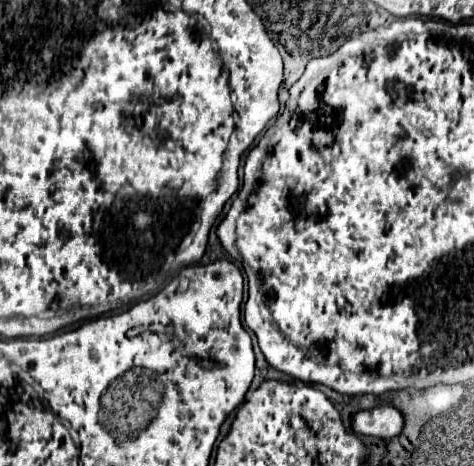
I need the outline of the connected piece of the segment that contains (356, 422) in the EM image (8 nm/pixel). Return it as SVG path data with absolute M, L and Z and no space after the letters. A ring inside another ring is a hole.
M375 406L371 410L361 410L353 418L353 430L365 436L375 436L389 440L401 434L405 418L395 406Z

